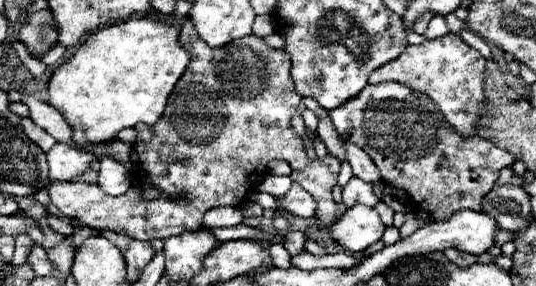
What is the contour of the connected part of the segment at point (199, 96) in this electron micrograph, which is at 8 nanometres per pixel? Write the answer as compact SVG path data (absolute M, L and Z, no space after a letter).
M186 20L180 30L180 44L184 44L190 52L190 64L186 72L174 86L174 92L168 98L166 110L162 118L154 126L136 124L136 154L138 154L138 172L140 176L152 184L156 190L168 194L158 196L154 200L142 197L139 186L131 186L123 196L108 196L97 184L80 182L52 182L48 186L48 194L52 204L68 218L80 220L82 224L96 230L114 230L124 232L134 240L152 240L152 238L170 238L174 234L182 234L186 230L198 230L202 226L202 216L210 208L218 206L238 206L242 204L252 186L258 186L262 176L266 174L266 166L272 160L286 160L292 166L292 180L298 182L306 192L314 196L318 202L316 216L330 226L336 220L336 202L332 200L332 186L336 184L340 172L340 160L334 156L328 158L328 172L324 172L324 160L310 160L306 156L302 140L292 130L290 120L298 110L302 96L296 92L292 76L290 76L290 58L286 50L270 48L264 38L248 34L230 42L228 46L210 48L206 42L198 38L198 32L192 20Z

